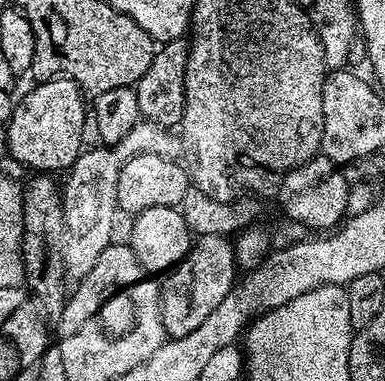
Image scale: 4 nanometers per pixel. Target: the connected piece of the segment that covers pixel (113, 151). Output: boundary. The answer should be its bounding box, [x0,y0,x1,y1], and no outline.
[62,120,182,280]

